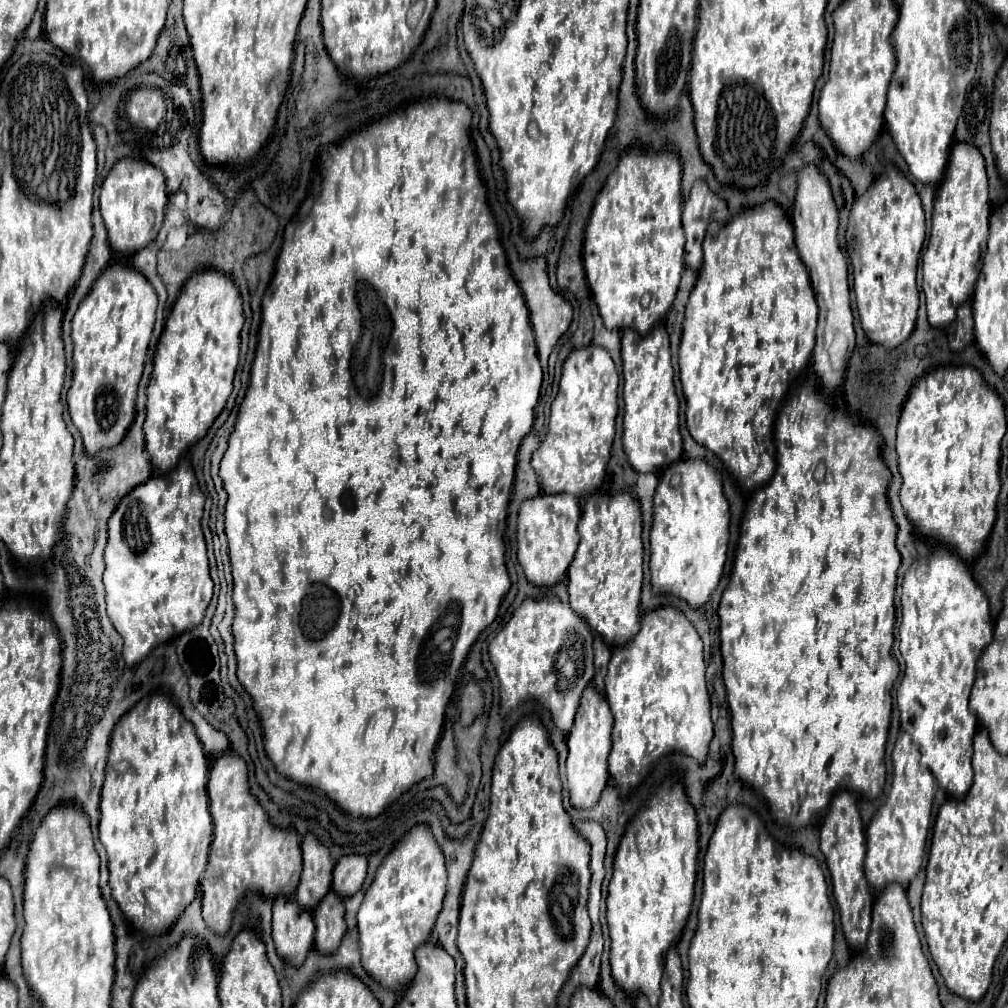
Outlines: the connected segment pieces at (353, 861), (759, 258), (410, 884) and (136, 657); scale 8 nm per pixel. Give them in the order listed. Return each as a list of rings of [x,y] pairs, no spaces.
[[[348,855],[342,857],[334,867],[332,889],[342,897],[352,897],[362,889],[366,877],[366,857],[364,855]]]
[[[774,201],[746,209],[722,227],[710,225],[704,241],[704,265],[686,305],[678,353],[680,381],[686,395],[686,425],[690,435],[710,449],[748,489],[760,489],[774,475],[772,427],[788,389],[810,365],[816,315],[818,307],[808,269],[794,243],[794,227]]]
[[[416,825],[386,855],[358,911],[362,967],[382,987],[404,991],[418,971],[414,951],[430,939],[446,895],[444,855],[426,825]]]
[[[180,459],[172,473],[154,475],[146,483],[132,489],[108,521],[108,547],[104,553],[106,603],[108,617],[124,639],[124,661],[128,667],[138,665],[156,645],[194,629],[194,625],[200,625],[204,619],[214,583],[210,579],[206,541],[200,525],[202,507],[204,495],[200,493],[194,471],[188,459]]]

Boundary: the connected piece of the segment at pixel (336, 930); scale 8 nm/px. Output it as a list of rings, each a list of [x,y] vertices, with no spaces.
[[[330,891],[322,903],[314,911],[314,923],[316,923],[316,945],[314,949],[318,953],[330,955],[340,947],[340,941],[346,933],[346,921],[344,921],[344,903],[342,899]]]

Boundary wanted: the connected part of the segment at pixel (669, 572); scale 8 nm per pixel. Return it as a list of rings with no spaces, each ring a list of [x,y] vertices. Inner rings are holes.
[[[682,459],[678,461],[678,465],[668,467],[654,495],[654,521],[652,521],[652,531],[650,531],[652,591],[656,595],[674,595],[686,601],[692,609],[704,607],[722,577],[726,551],[728,551],[728,539],[730,539],[728,525],[730,525],[730,511],[728,511],[728,501],[722,493],[720,477],[706,461]],[[672,475],[680,475],[682,483],[678,487],[672,487],[670,483]]]

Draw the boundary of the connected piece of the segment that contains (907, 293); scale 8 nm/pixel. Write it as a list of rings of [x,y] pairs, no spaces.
[[[888,167],[852,205],[846,243],[854,265],[860,323],[872,343],[894,349],[914,331],[918,311],[916,267],[924,235],[926,227],[920,197],[914,185],[894,167]]]

